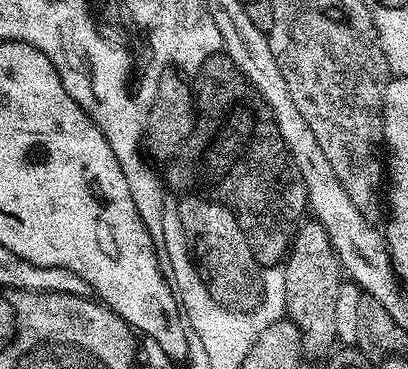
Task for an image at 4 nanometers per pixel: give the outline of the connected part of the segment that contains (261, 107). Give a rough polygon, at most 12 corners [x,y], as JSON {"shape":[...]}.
{"shape":[[225,54],[194,73],[166,187],[234,212],[256,265],[308,207],[271,108]]}

